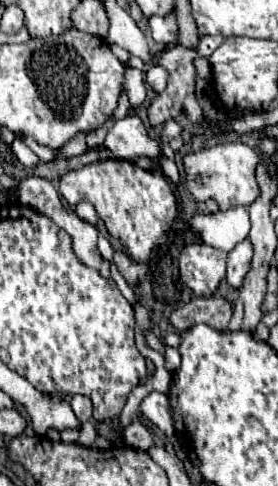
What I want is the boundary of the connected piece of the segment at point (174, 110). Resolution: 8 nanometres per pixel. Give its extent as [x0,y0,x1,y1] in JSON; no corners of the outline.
[149,36,223,126]

